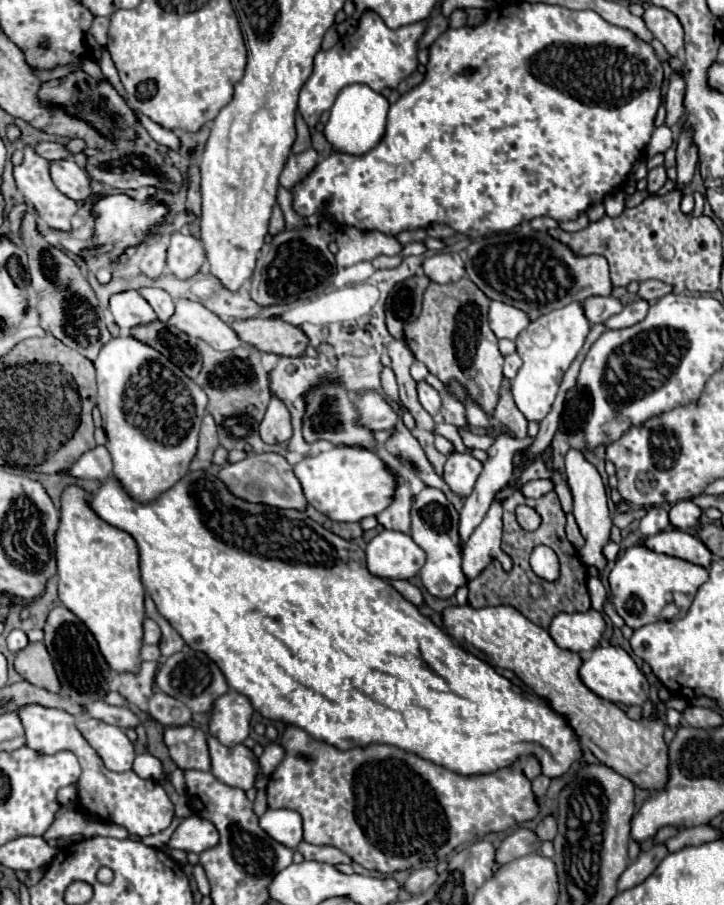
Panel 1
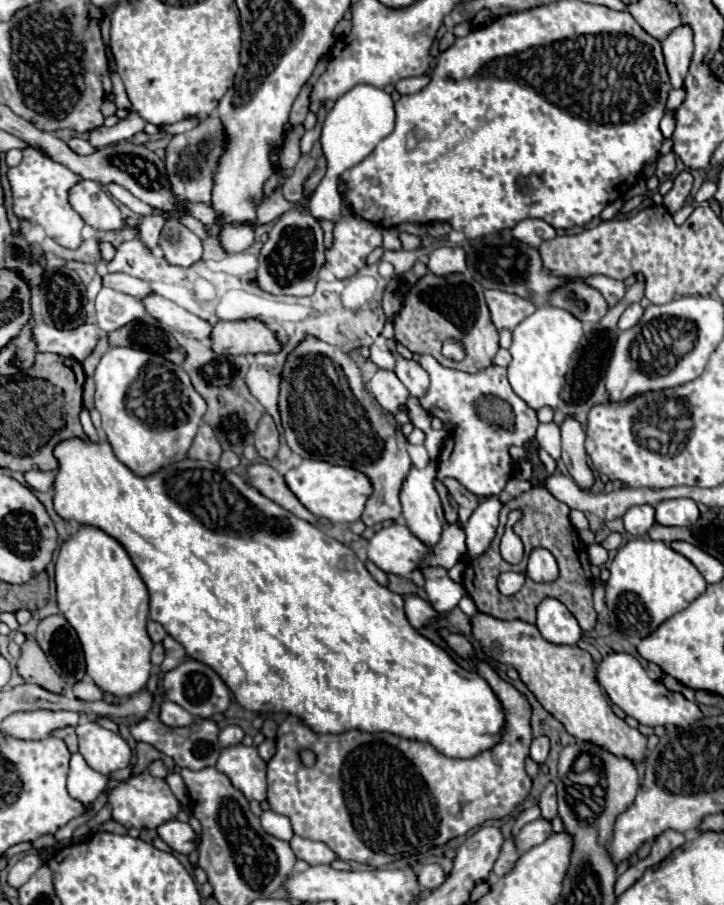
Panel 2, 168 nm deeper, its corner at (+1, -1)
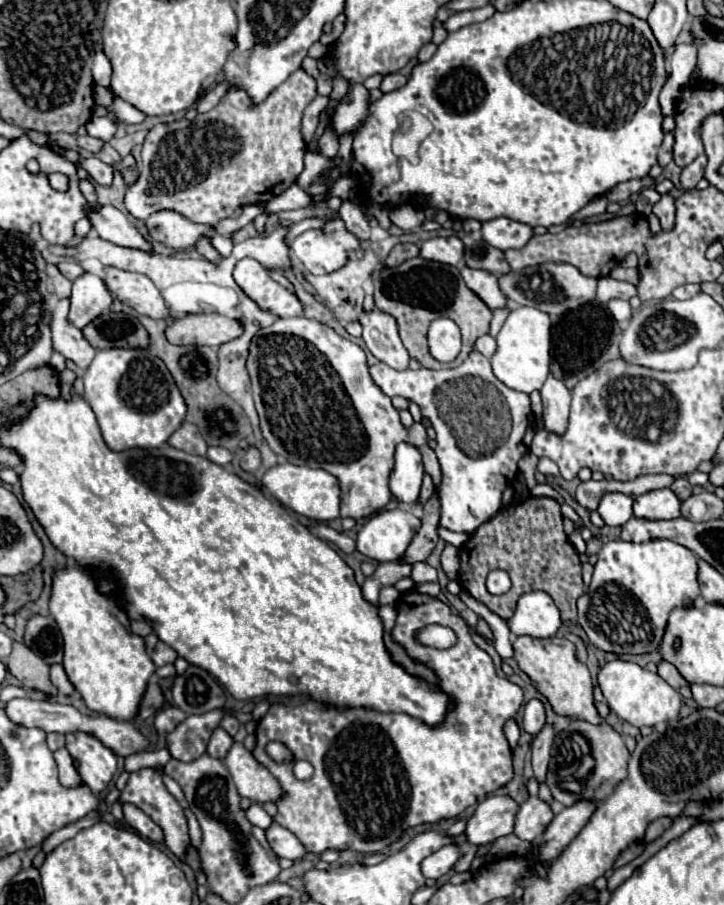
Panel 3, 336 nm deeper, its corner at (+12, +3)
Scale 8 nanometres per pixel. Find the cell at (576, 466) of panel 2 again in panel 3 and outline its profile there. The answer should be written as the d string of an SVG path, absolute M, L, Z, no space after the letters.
M550 373L540 393L544 407L544 427L548 431L564 431L570 413L570 391Z

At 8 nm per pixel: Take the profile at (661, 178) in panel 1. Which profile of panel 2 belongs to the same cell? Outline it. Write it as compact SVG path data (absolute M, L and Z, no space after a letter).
M669 153L669 155L665 155L657 161L655 175L657 175L659 181L665 181L673 171L675 171L675 153Z

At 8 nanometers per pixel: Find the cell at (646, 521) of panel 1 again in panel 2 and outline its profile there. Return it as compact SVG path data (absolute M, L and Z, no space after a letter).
M651 505L631 507L623 515L623 523L625 523L625 529L629 535L635 535L635 537L647 535L647 531L655 525L655 509Z

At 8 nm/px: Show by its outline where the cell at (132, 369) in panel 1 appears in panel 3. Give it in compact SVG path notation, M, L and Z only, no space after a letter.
M106 349L96 351L94 361L84 371L84 397L90 403L102 437L112 451L132 447L162 447L182 425L186 403L162 363L144 349Z

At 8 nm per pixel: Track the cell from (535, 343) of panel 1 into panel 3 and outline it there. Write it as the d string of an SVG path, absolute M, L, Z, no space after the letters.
M518 307L510 311L500 333L496 335L498 347L492 355L492 371L506 387L524 393L542 389L542 383L550 373L551 327L550 316L536 307Z

